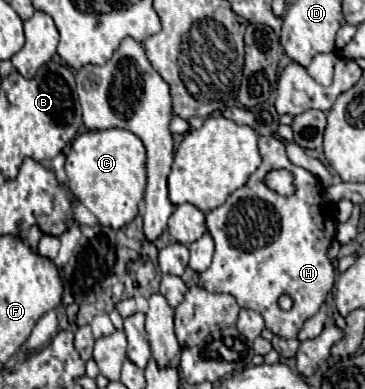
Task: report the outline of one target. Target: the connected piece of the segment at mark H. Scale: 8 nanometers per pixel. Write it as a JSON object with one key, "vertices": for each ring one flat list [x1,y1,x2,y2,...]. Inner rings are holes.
{"vertices":[[259,137,259,153,263,163,249,181,233,191,221,207,207,213,207,229,215,239,215,255,209,269,199,275,199,285,211,293,233,295,239,307,261,313,267,329,291,339,297,337,305,319,319,311,333,289,335,269,327,257,327,247,335,237,337,219,325,199,321,181,287,159,281,139],[271,169,289,169,293,173,297,185,295,195,281,197,261,183],[283,293,293,297,291,311,281,311,277,305]]}

